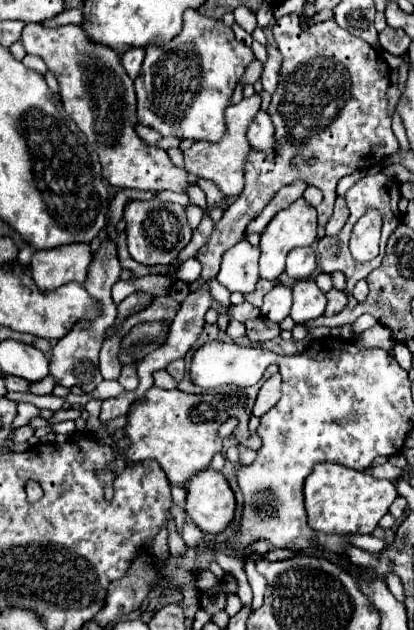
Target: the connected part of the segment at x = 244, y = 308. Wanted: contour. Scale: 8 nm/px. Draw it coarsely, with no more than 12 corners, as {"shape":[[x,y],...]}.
{"shape":[[248,301],[232,307],[232,317],[240,321],[258,319],[260,309]]}

